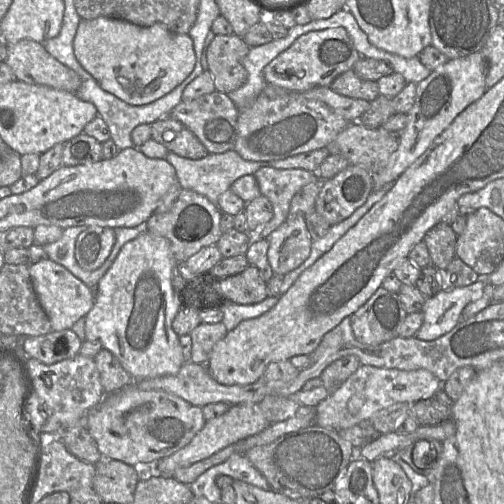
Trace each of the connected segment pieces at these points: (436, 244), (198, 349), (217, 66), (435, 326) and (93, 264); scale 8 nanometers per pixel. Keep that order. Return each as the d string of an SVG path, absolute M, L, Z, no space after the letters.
M442 221L425 234L423 241L428 248L431 265L437 270L447 267L456 257L457 237L452 227Z
M223 322L215 324L200 323L191 333L191 360L194 363L206 364L213 346L226 334L227 329Z
M236 34L214 36L207 47L206 60L218 92L228 94L245 83L247 71L242 62L249 49Z
M480 278L468 286L440 290L427 298L421 310L423 323L415 337L432 341L451 331L463 318L464 307L482 296L485 285L485 280Z
M89 226L75 242L75 259L87 271L99 268L107 259L115 244L115 231L105 226Z

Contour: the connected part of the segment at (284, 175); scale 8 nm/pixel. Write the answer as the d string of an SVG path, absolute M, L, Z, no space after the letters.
M261 167L253 173L262 195L272 204L273 217L260 230L250 232L253 240L266 239L289 216L293 196L305 185L318 180L315 173L304 169Z

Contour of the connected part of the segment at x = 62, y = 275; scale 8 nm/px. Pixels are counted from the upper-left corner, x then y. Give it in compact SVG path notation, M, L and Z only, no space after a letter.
M48 257L31 263L29 273L33 290L50 320L52 331L71 329L72 325L81 317L85 317L93 307L94 296L91 288Z

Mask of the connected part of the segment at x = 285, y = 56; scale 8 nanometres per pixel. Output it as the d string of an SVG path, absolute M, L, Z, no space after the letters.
M343 27L311 31L297 38L286 50L276 56L263 70L267 85L292 91L307 91L329 87L342 73L353 69L361 57Z

